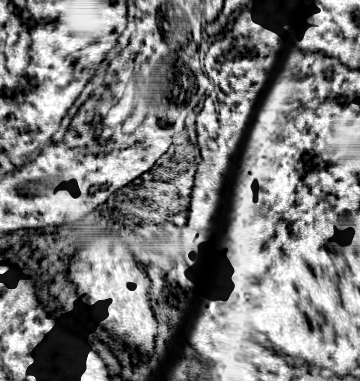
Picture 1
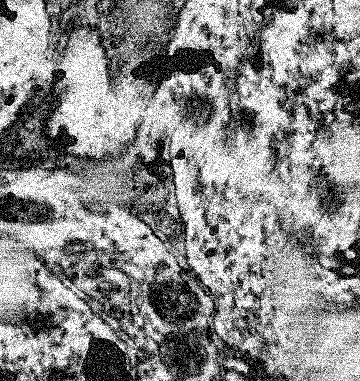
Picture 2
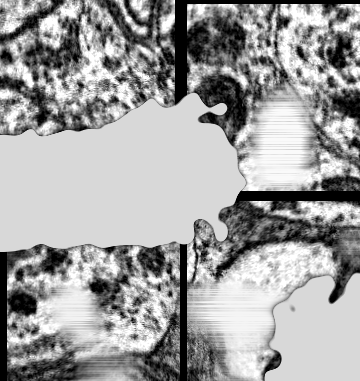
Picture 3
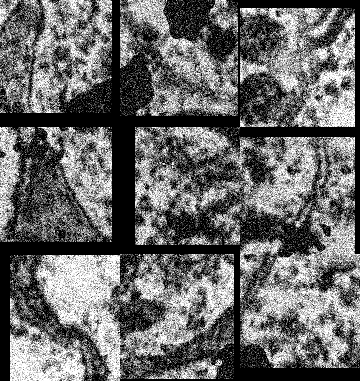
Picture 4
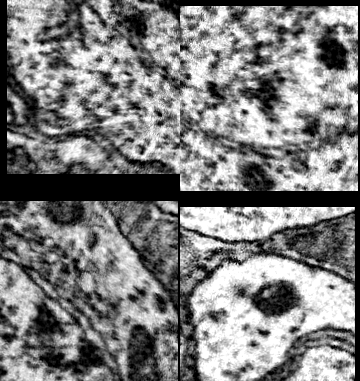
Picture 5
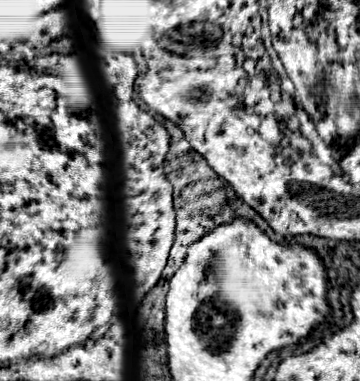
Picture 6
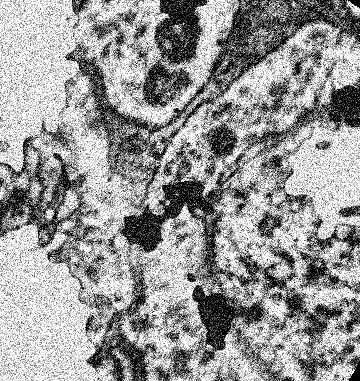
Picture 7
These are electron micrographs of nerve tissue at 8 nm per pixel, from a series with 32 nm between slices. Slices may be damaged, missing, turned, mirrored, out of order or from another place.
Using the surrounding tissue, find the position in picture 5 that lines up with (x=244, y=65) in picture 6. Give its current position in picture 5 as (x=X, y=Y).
(x=33, y=241)

